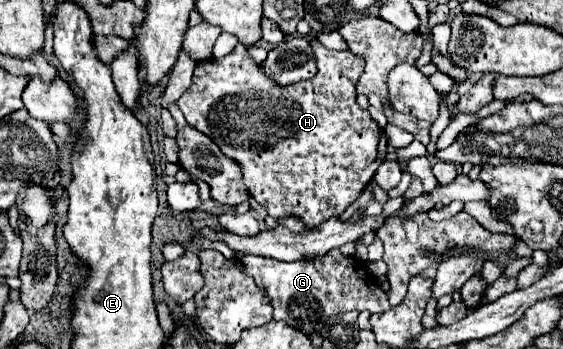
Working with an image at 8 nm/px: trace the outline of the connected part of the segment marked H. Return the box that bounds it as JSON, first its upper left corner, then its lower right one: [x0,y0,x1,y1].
[176,38,388,228]

